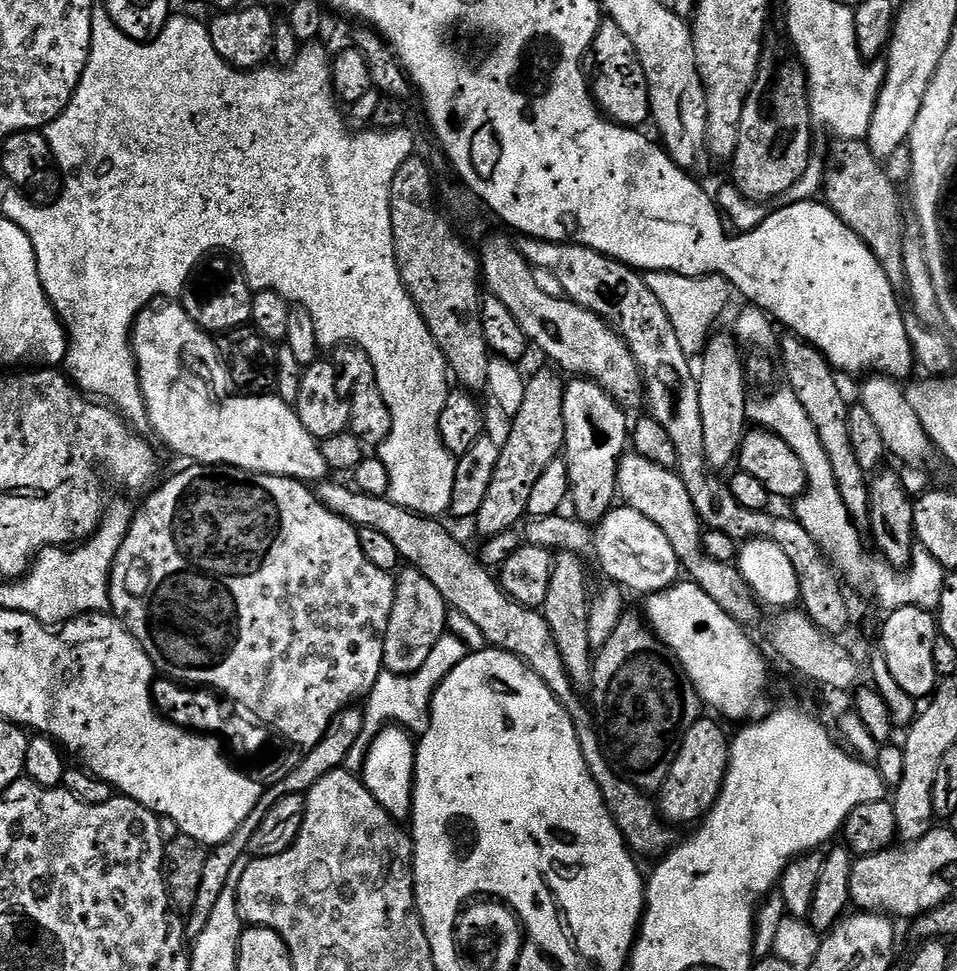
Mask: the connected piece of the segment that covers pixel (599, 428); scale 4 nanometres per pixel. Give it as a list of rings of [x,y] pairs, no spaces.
[[[572,378],[564,385],[562,418],[566,422],[563,459],[568,465],[570,508],[581,524],[595,526],[618,500],[618,466],[630,448],[629,413],[593,380]]]

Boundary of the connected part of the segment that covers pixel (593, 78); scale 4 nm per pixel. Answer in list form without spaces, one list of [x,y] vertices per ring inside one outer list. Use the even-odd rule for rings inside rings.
[[[611,18],[601,19],[600,28],[592,40],[592,47],[582,61],[582,68],[597,108],[608,119],[634,129],[644,126],[640,124],[649,123],[652,107],[648,97],[646,74],[634,50],[634,42],[630,42],[630,38],[622,34],[622,26],[615,24]]]

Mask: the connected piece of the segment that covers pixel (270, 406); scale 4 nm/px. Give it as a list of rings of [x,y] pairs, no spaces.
[[[168,302],[165,308],[149,307],[136,317],[136,323],[132,326],[132,353],[136,359],[136,373],[140,379],[140,390],[142,398],[145,402],[146,414],[148,415],[147,427],[156,431],[156,436],[169,448],[172,452],[177,452],[180,456],[185,456],[185,461],[195,462],[198,464],[225,464],[227,468],[241,468],[243,472],[257,472],[258,474],[270,474],[271,476],[285,476],[286,478],[294,478],[295,480],[303,480],[305,482],[323,482],[329,479],[330,469],[326,458],[322,458],[322,450],[320,449],[320,441],[315,440],[306,430],[306,426],[302,426],[302,422],[298,418],[295,407],[293,405],[282,402],[280,397],[275,394],[235,394],[236,396],[228,396],[225,400],[212,400],[212,392],[208,389],[208,384],[191,368],[188,363],[191,362],[192,356],[196,356],[200,352],[200,337],[202,331],[190,318],[190,314],[179,303]]]

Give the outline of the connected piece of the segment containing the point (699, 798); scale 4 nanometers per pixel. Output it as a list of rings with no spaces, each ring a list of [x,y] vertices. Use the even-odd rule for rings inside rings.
[[[696,720],[680,742],[678,758],[658,793],[658,811],[669,825],[695,825],[711,812],[724,788],[730,759],[730,736],[724,733],[725,725],[716,720]]]

